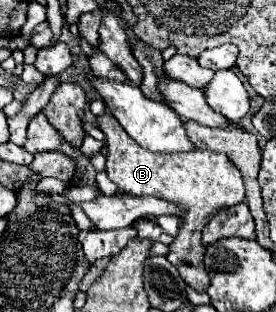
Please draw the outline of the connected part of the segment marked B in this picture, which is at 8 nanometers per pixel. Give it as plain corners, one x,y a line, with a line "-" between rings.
98,115
96,125
106,135
106,173
118,185
122,193
128,195
152,195
158,199
172,201
186,209
184,225
180,227
174,243
170,245
168,261
176,265
180,277
194,287
196,291
208,289
208,275
204,269
204,251
200,243
200,233
206,223
220,211
232,205
238,205
246,199
242,175
236,171
234,163
222,153
212,151
186,151
186,153
152,153
140,147
130,135
120,127
120,123
110,115

